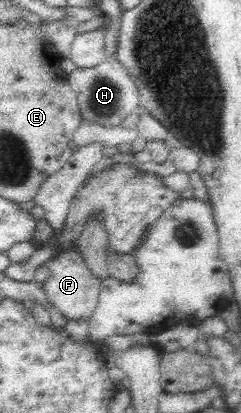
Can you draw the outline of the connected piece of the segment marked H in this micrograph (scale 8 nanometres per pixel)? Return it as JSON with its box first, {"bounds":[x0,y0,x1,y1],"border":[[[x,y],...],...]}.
{"bounds":[68,57,140,127],"border":[[[116,57],[105,59],[91,68],[77,68],[69,74],[68,81],[76,94],[82,121],[106,127],[121,126],[127,116],[140,111],[136,83]]]}

